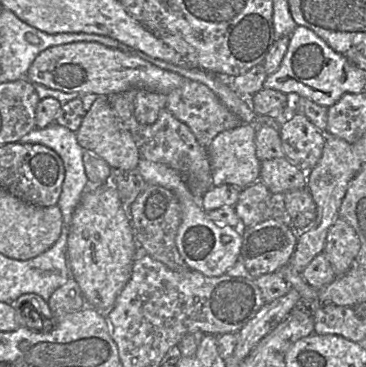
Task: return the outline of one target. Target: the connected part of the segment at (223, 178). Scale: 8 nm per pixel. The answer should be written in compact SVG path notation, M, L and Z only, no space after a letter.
M288 98L288 105L281 115L257 115L250 124L219 133L207 147L211 163L213 186L233 185L243 189L260 179L261 161L256 156L255 137L257 130L264 125L280 127L297 112L297 101Z

